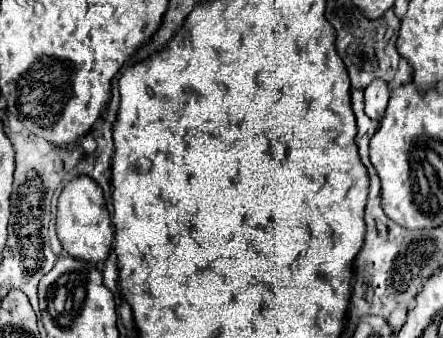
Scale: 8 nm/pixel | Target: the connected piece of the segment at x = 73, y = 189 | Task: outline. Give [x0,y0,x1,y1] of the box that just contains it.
[55,175,113,263]

